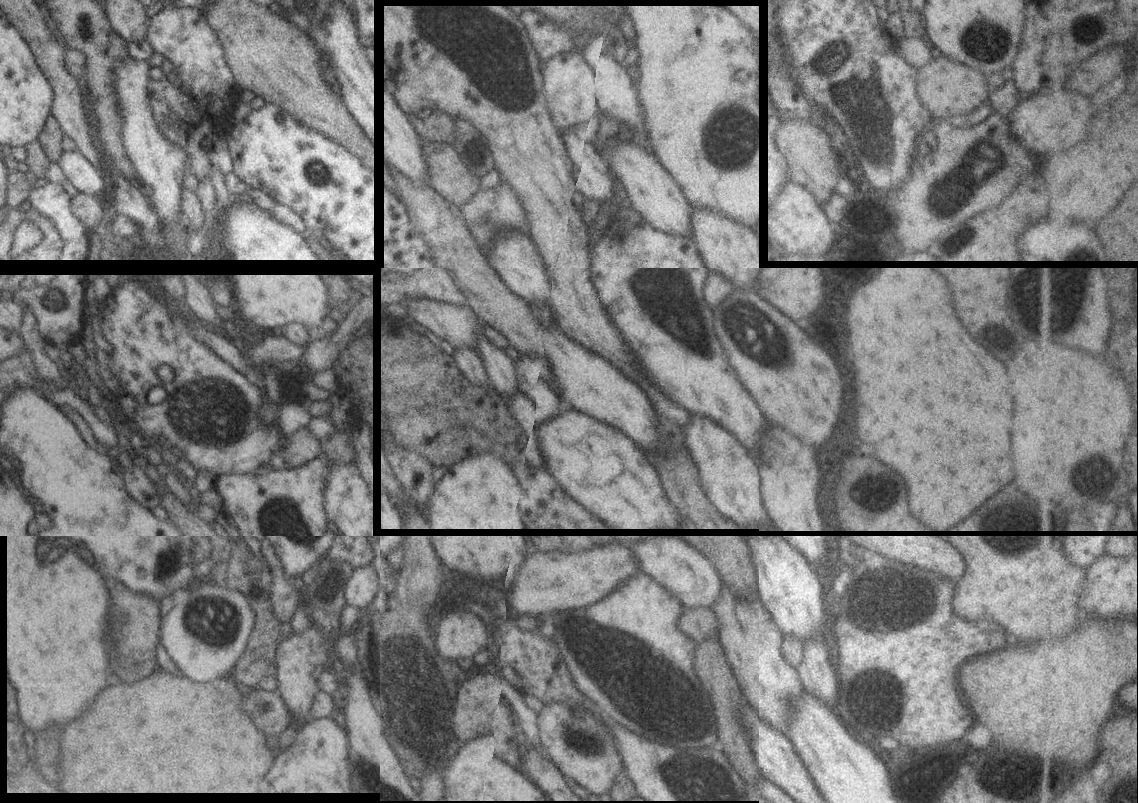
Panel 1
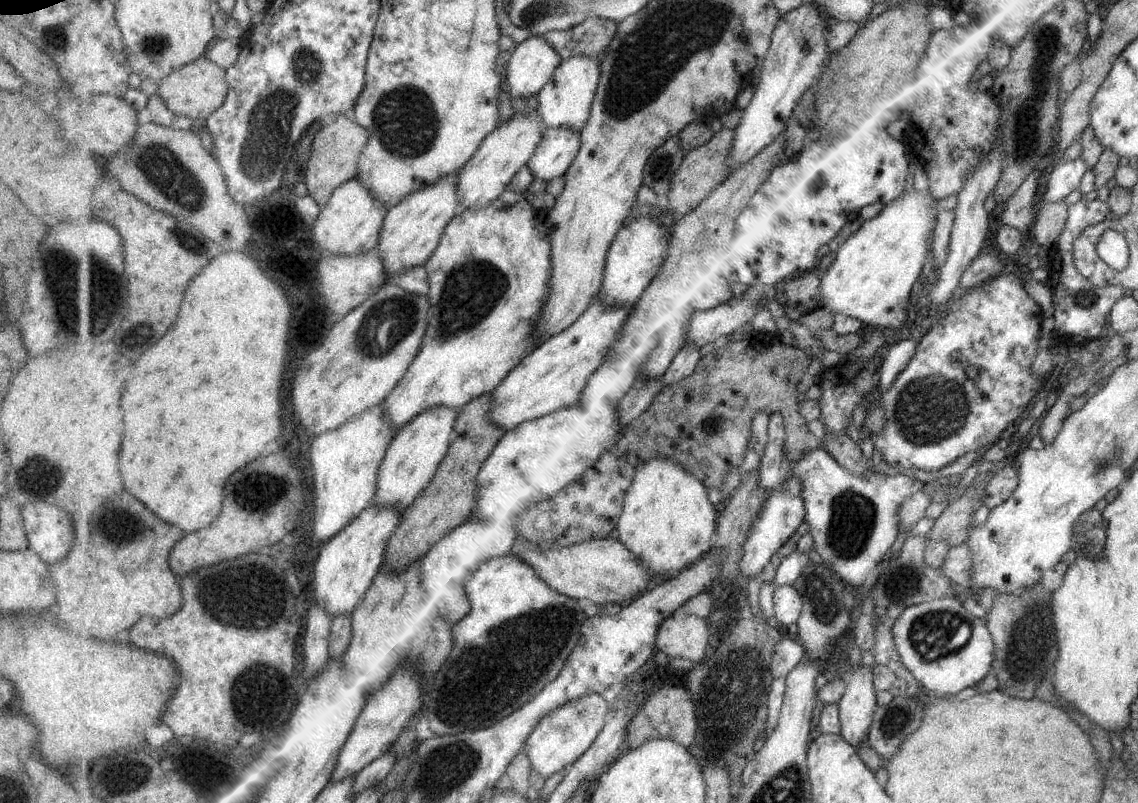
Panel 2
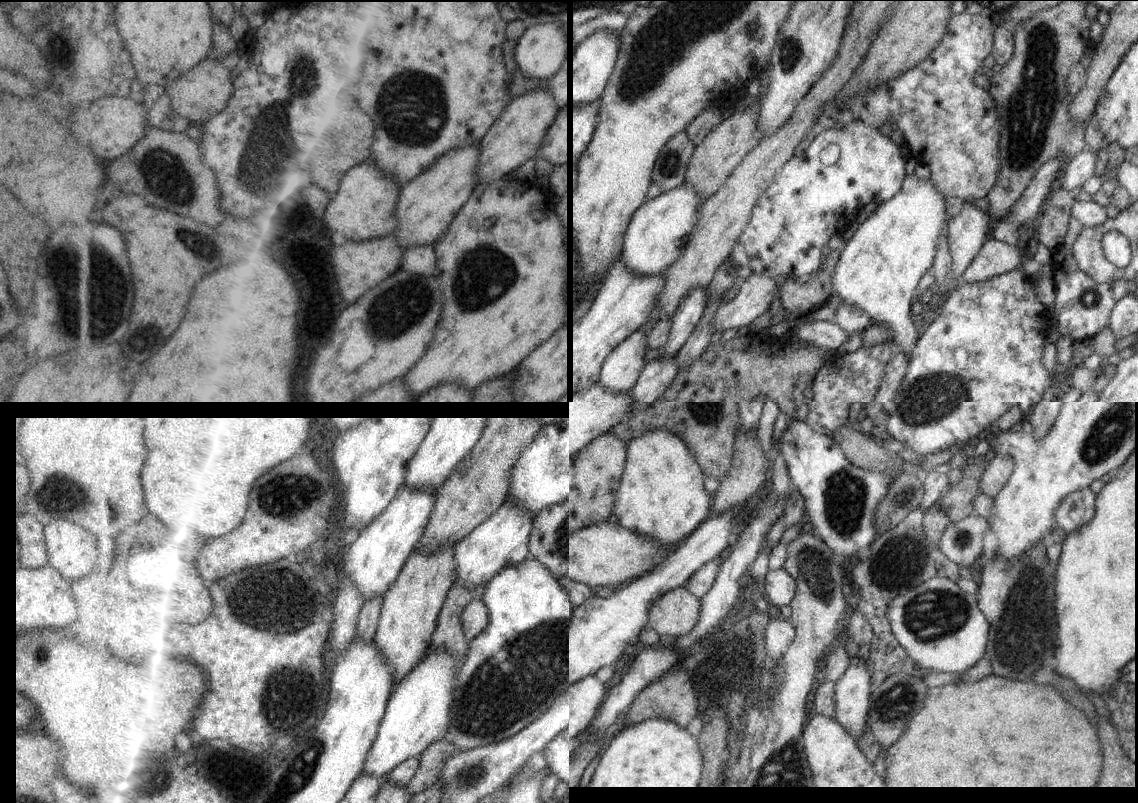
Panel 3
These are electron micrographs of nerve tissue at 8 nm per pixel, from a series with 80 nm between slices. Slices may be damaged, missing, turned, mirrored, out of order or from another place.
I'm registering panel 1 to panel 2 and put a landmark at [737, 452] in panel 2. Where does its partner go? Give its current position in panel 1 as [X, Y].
[408, 440]

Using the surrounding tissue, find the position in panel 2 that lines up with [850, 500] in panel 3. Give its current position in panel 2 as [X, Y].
[856, 518]

